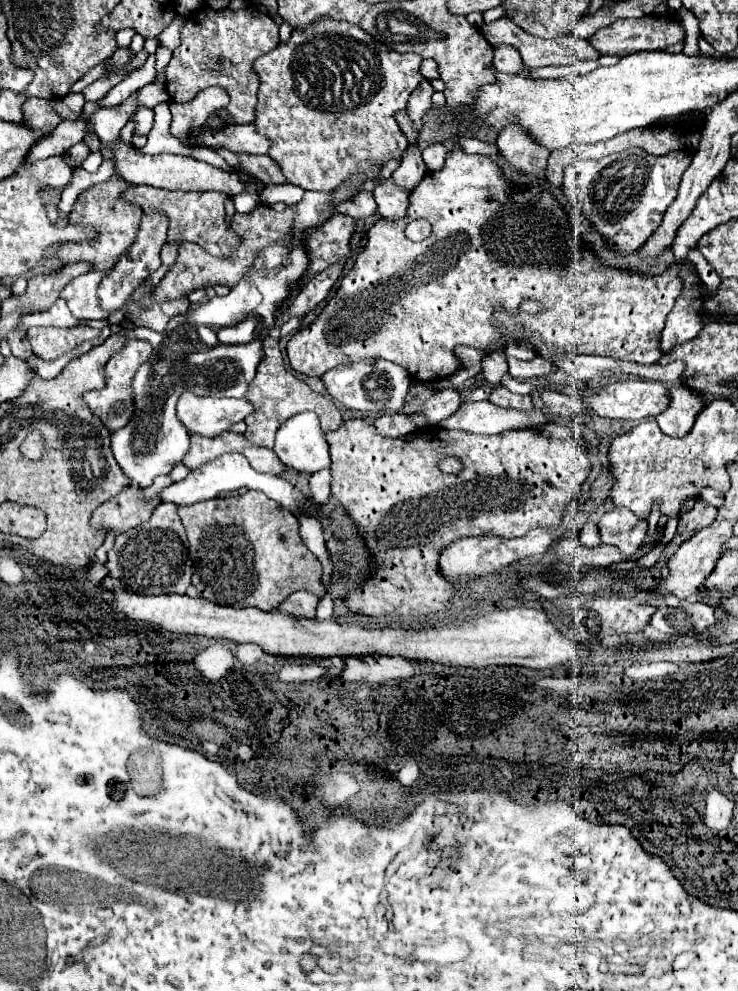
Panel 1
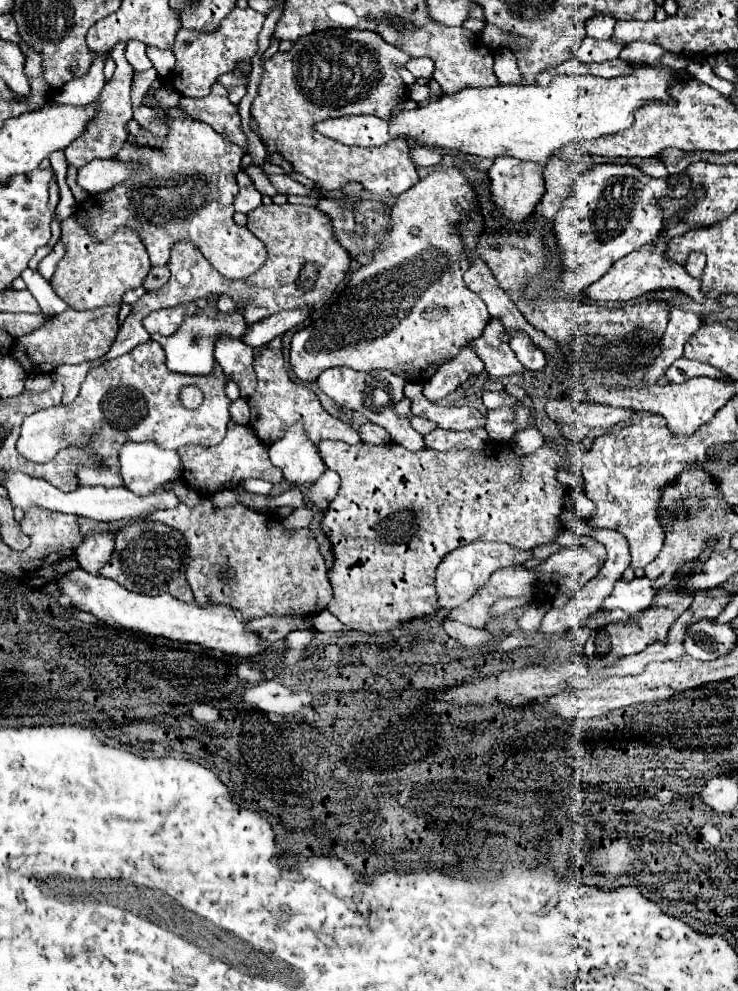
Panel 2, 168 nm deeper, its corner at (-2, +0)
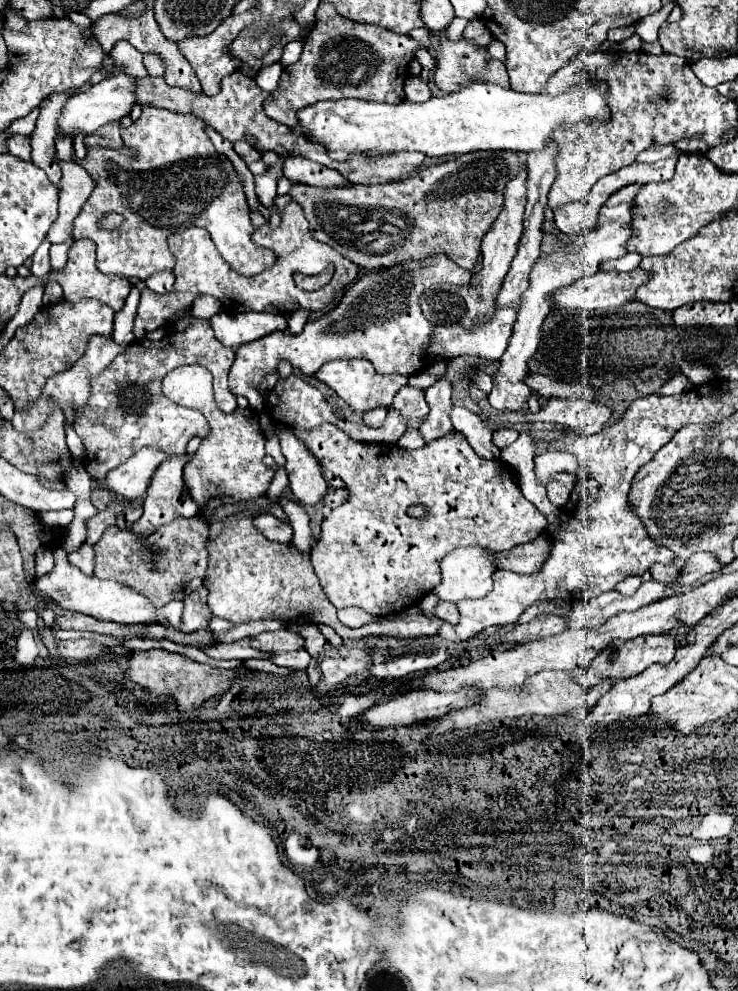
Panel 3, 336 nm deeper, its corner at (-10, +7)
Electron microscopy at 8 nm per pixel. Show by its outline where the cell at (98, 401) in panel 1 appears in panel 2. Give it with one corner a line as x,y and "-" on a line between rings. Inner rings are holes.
148,340
148,342
132,348
128,354
114,358
114,360
106,360
102,366
90,370
86,380
82,382
80,394
76,396
76,400
72,404
46,408
46,410
40,410
40,412
32,414
30,418
26,418
22,424
22,434
18,438
18,452
32,462
40,462
40,442
42,442
40,434
54,434
50,438
50,444
54,446
52,448
54,454
62,446
76,446
76,448
90,452
90,458
94,458
98,464
118,470
118,466
120,466
118,448
130,440
132,442
154,442
164,450
178,450
186,444
214,446
214,444
222,442
222,438
226,434
226,422
230,420
230,414
228,414
230,399
224,391
225,382
226,378
219,364
214,366
214,372
210,376
182,376
182,374
170,372
164,364
162,346
154,340
-
188,384
194,384
204,392
204,404
196,410
186,410
178,402
180,388
188,386

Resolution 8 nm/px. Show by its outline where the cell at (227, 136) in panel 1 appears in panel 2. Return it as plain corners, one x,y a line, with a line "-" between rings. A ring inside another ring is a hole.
166,118
168,136
164,140
142,126
138,136
128,136
116,158
122,162
140,160
138,172
130,180
96,194
96,198
86,198
78,206
78,222
90,230
94,242
106,240
122,226
138,232
152,266
164,266
168,262
174,242
190,240
228,280
252,276
266,262
266,248
262,240
246,226
238,226
232,218
234,198
238,196
234,176
240,172
244,150
226,142
208,124
190,118

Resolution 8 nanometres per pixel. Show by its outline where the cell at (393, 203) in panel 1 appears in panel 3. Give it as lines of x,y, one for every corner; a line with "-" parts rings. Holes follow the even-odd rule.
320,1
320,7
316,11
316,25
310,31
310,35
304,39
302,57
294,65
284,67
278,87
264,101
264,113
278,123
294,127
294,125
298,125
296,113
300,109
314,105
318,101
326,101
326,99
338,101
338,99
356,97
356,99
364,99
364,101
378,101
378,103
392,103
392,105
402,103
406,99
404,83
408,77
408,53
412,53
416,47
418,47
418,43
412,37
398,35
398,33
378,27
378,25
356,23
356,21
344,19
342,15
336,13
336,9
332,5
328,5
326,1

